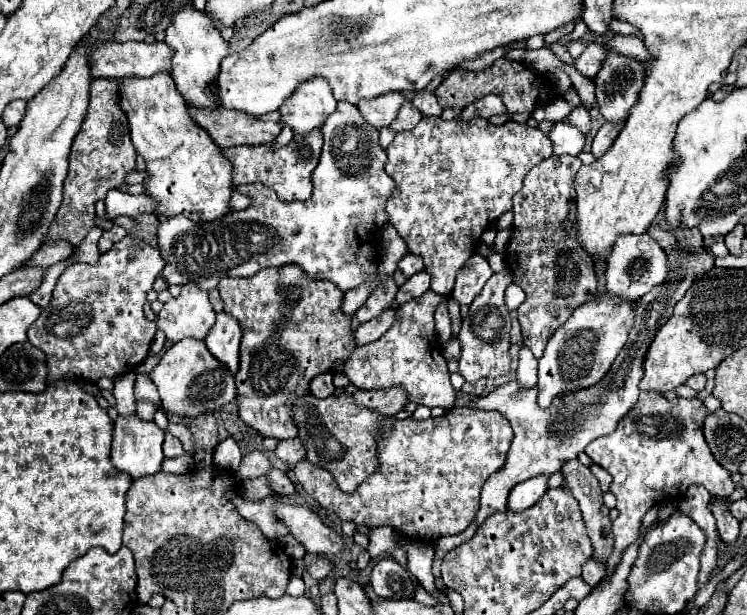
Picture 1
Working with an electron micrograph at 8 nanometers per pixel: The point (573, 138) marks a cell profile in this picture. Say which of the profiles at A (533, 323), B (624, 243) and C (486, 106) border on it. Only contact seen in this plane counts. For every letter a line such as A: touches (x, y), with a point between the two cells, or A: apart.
A: touches (564, 154)
B: apart
C: apart

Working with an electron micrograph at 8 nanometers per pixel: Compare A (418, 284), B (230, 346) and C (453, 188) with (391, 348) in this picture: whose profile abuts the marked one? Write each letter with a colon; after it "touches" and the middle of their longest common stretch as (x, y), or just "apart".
A: touches (413, 299)
B: apart
C: touches (436, 292)

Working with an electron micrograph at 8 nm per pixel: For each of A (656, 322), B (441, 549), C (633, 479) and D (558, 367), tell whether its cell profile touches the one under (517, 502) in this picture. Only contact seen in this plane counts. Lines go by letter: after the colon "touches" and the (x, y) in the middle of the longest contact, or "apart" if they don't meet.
A: touches (520, 483)
B: apart
C: apart
D: apart

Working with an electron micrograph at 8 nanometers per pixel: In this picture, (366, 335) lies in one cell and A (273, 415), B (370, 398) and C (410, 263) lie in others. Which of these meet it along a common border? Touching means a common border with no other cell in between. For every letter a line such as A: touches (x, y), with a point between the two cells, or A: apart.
A: touches (354, 337)
B: apart
C: apart

